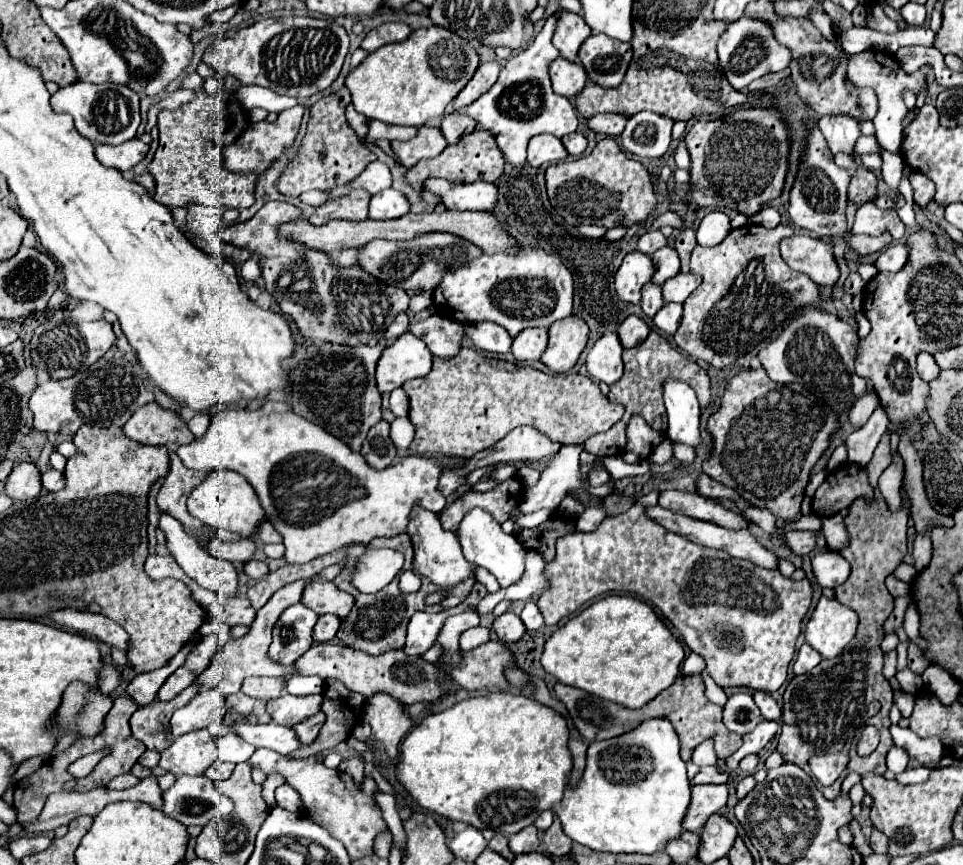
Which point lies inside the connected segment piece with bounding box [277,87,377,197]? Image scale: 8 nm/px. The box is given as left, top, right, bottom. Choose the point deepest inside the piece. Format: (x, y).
(331, 153)

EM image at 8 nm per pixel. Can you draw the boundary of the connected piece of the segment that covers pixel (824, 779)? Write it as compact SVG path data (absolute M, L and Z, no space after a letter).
M847 741L841 753L837 755L815 755L811 759L811 773L821 785L831 785L849 765L851 741Z

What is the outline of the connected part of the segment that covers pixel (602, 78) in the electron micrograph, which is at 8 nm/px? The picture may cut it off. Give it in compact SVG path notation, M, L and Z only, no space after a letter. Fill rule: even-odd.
M603 33L591 35L579 49L589 79L601 87L619 87L633 59L631 43L611 39Z

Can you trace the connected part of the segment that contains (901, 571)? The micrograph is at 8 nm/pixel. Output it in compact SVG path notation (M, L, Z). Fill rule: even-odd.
M901 563L893 573L891 573L893 577L897 577L897 579L901 579L901 581L907 581L907 583L911 583L915 577L917 577L917 571L913 569L913 565L907 565L907 563Z

